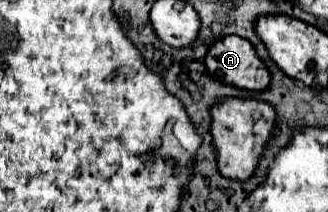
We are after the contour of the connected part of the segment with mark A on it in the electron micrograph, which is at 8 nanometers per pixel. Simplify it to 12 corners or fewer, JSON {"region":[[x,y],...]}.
{"region":[[237,35],[205,55],[213,79],[263,91],[269,71],[253,45]]}

